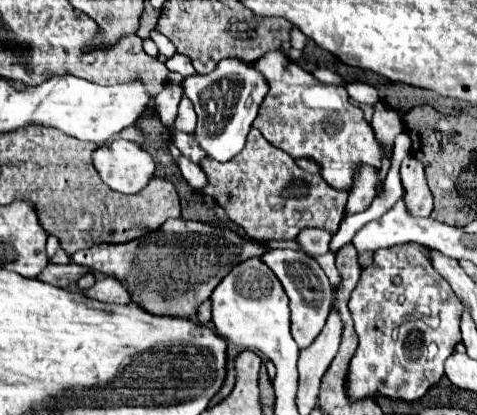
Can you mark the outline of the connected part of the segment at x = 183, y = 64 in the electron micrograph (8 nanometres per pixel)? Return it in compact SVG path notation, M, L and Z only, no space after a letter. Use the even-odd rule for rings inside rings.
M177 52L173 58L167 60L167 68L173 70L173 72L179 72L181 76L191 76L191 74L195 74L195 68L193 68L191 60L189 60L187 56L181 56L179 52Z

